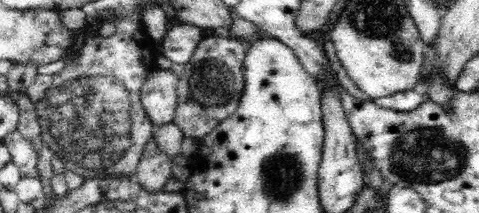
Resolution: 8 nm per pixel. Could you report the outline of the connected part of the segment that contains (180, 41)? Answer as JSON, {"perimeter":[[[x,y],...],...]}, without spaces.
{"perimeter":[[[173,22],[160,41],[162,54],[175,64],[188,63],[201,39],[203,31],[200,27]]]}

